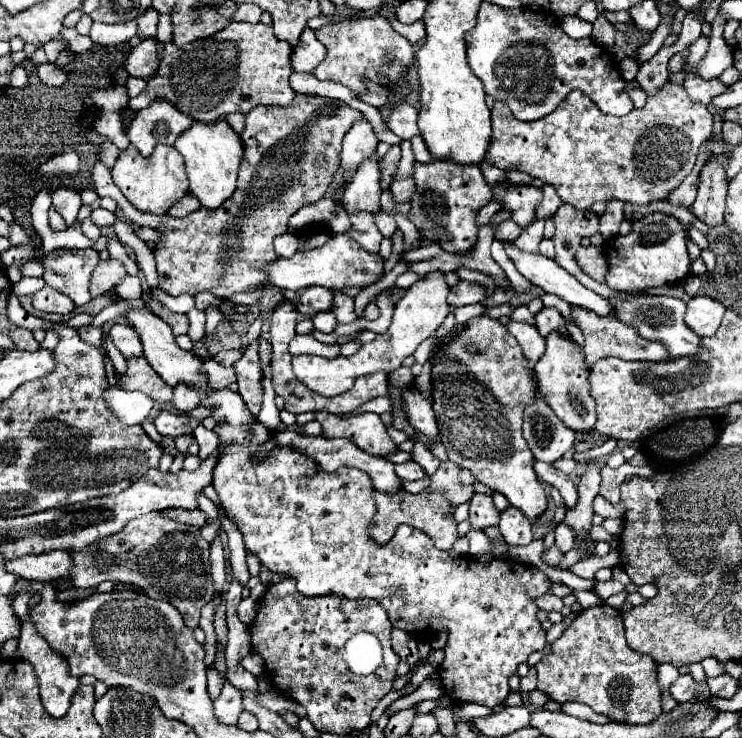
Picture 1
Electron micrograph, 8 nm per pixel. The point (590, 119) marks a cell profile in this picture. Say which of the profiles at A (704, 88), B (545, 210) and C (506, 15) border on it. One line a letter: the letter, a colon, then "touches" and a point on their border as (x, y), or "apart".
A: touches (690, 98)
B: touches (555, 190)
C: touches (560, 103)

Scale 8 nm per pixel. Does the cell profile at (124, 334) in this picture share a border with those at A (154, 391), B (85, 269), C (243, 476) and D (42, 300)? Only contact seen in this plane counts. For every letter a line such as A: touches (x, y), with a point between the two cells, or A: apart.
A: touches (134, 356)
B: apart
C: touches (137, 338)
D: apart

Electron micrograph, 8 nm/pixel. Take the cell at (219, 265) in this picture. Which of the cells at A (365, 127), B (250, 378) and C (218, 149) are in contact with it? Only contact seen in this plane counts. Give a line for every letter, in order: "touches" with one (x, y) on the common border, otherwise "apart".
A: touches (342, 140)
B: apart
C: touches (235, 183)

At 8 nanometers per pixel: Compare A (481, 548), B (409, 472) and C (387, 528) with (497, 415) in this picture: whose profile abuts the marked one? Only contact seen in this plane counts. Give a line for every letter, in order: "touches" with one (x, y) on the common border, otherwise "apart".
A: apart
B: apart
C: touches (463, 467)

